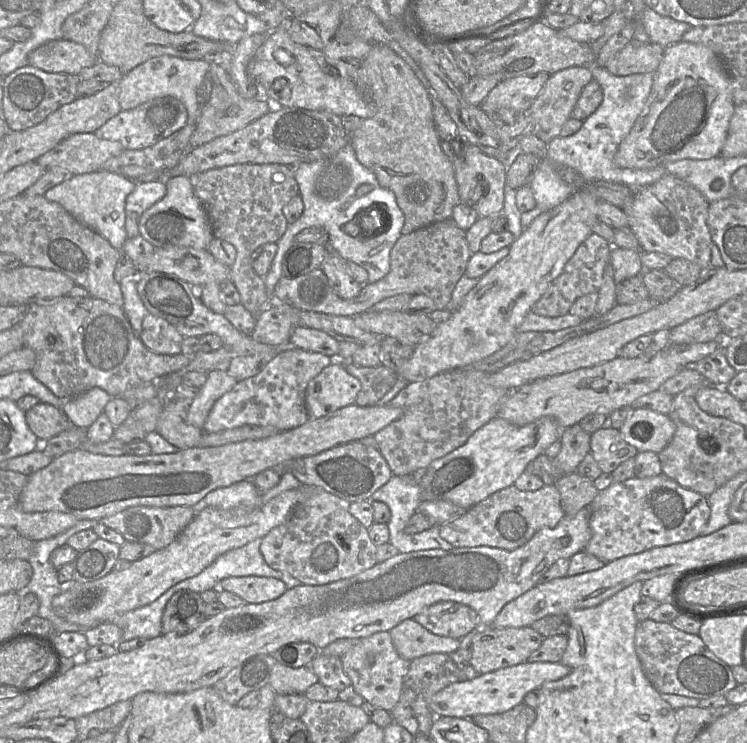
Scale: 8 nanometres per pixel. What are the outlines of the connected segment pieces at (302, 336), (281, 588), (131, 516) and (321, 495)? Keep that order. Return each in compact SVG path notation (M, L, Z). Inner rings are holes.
M298 325L292 330L289 343L294 347L338 360L339 341L324 331Z
M259 576L230 577L221 580L217 586L239 596L246 604L275 600L288 590L281 580Z
M129 507L117 514L98 520L99 523L120 533L126 541L148 544L160 550L172 543L191 522L194 512L191 507Z
M302 486L305 500L299 503L289 518L262 537L260 551L267 565L274 570L296 578L302 585L319 586L353 577L376 562L377 546L371 541L368 530L349 512L350 503L320 488Z

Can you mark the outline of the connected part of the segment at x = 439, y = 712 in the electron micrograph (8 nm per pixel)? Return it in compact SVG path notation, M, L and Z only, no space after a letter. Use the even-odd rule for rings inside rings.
M525 662L489 673L479 674L472 680L454 682L430 700L429 708L436 717L457 717L471 719L479 714L505 712L523 702L525 695L538 690L544 683L564 678L570 668L560 662Z

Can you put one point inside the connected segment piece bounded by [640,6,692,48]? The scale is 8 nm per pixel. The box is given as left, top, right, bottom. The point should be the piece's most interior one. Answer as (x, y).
(663, 30)

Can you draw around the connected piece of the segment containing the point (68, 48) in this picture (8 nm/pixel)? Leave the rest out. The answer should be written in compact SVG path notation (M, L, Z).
M65 39L44 43L28 55L29 65L49 73L78 75L82 69L94 65L97 61L97 55L92 55L83 45Z

